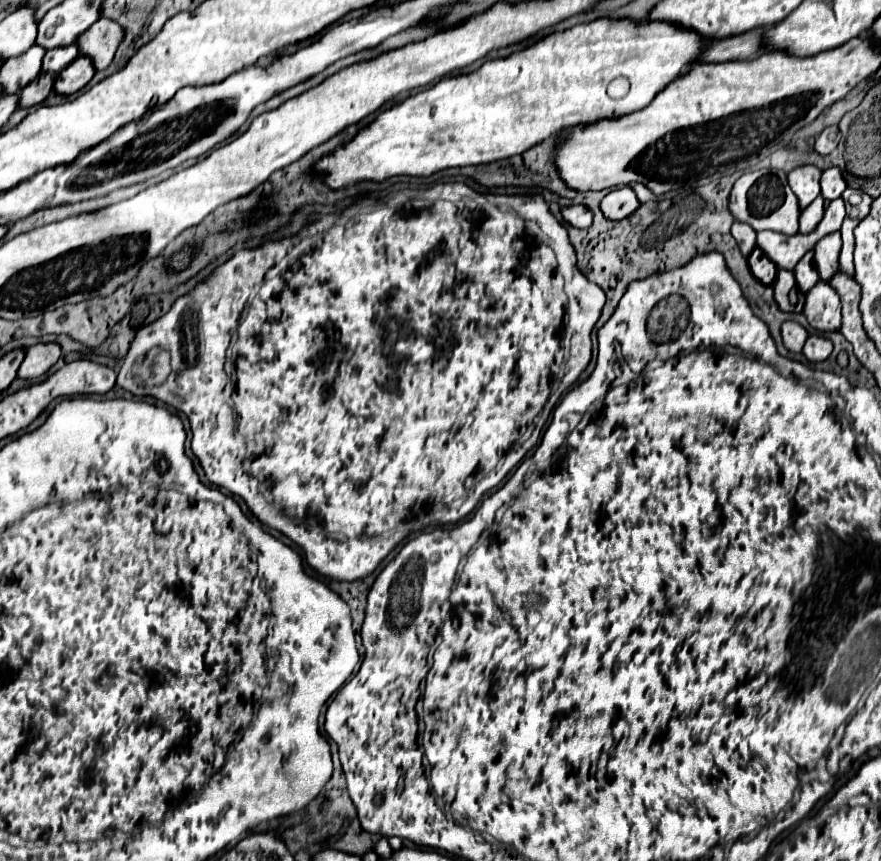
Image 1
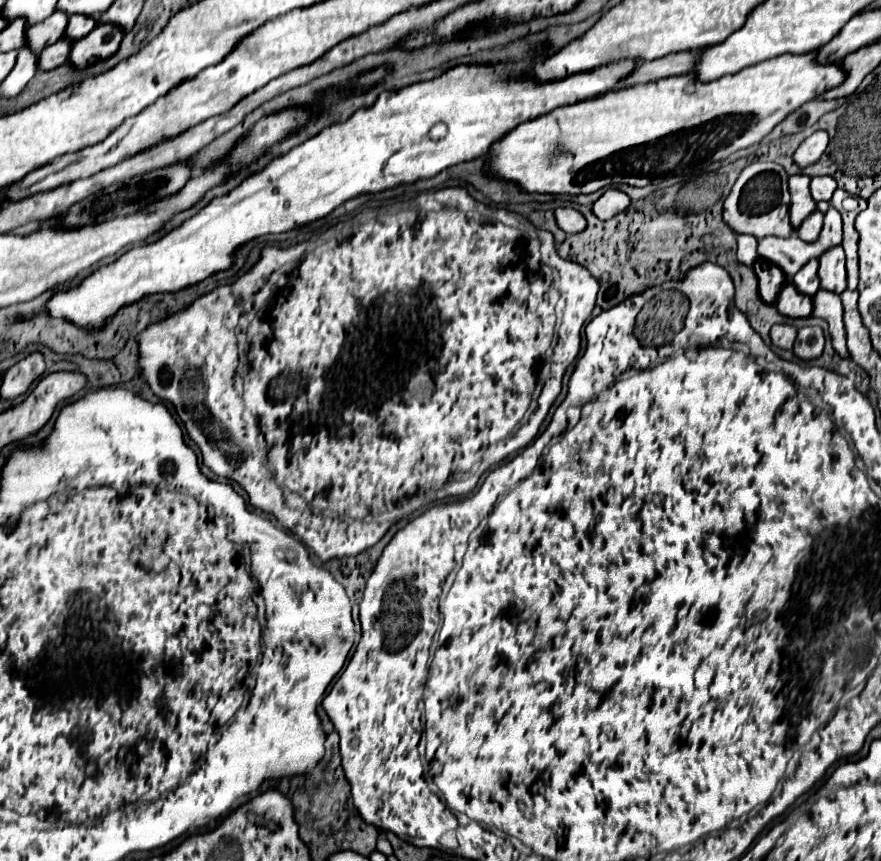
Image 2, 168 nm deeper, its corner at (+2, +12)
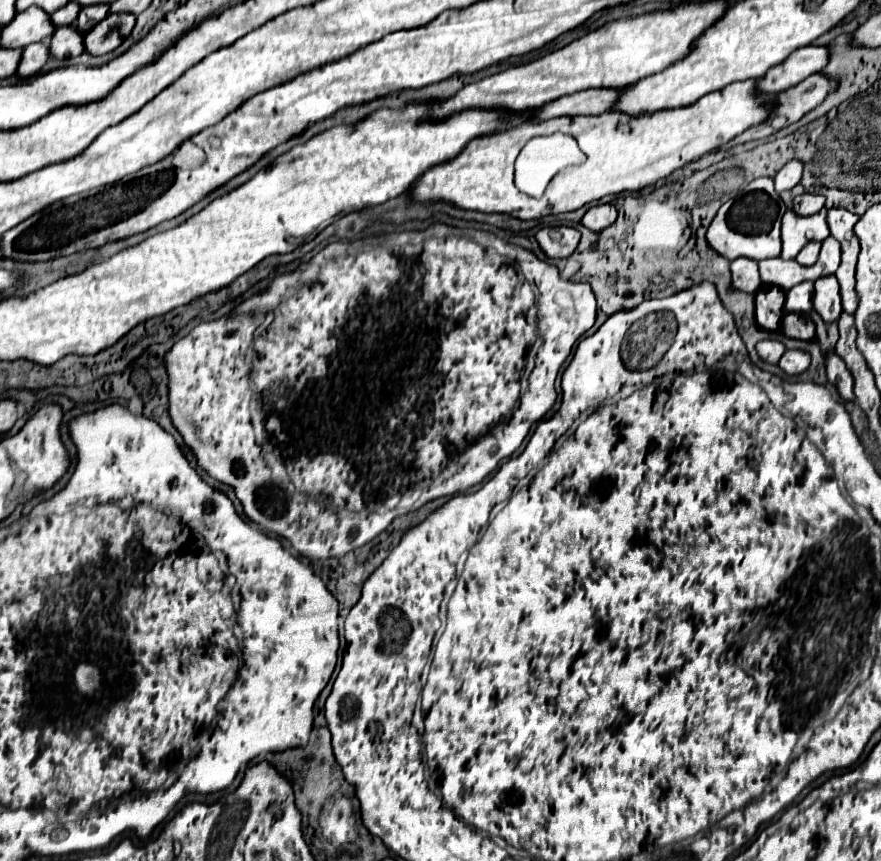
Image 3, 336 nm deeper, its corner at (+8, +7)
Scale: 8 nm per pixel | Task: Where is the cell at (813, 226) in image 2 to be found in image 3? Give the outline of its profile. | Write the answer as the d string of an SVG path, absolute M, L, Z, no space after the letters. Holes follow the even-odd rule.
M808 242L802 248L802 254L796 256L796 262L802 266L812 266L818 260L818 254L820 254L820 242Z

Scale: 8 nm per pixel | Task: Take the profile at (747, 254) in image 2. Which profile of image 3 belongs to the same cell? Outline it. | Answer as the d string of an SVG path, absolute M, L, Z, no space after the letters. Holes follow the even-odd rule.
M738 258L730 264L732 270L732 288L746 292L746 294L756 294L762 288L762 280L758 274L758 264L748 258Z

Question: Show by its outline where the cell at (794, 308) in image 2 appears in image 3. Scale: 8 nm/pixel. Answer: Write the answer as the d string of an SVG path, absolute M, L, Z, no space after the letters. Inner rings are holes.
M786 314L782 318L782 332L788 338L798 338L798 340L808 340L808 342L816 338L814 322L810 320L808 314Z

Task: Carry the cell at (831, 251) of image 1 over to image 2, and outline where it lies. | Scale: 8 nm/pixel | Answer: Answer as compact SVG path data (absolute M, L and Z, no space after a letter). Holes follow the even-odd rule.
M834 245L820 257L820 269L818 269L820 285L822 289L842 293L846 289L846 267L844 267L844 249L842 245Z

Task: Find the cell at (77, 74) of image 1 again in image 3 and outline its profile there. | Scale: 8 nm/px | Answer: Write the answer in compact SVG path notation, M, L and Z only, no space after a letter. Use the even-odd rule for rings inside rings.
M110 14L94 30L90 30L84 38L86 50L92 56L104 56L112 50L116 50L132 32L136 24L134 14Z

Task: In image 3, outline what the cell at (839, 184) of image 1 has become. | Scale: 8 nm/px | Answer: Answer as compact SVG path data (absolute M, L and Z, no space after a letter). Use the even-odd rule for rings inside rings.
M800 194L792 202L792 210L798 216L818 214L822 208L824 208L824 196L818 196L818 194Z

